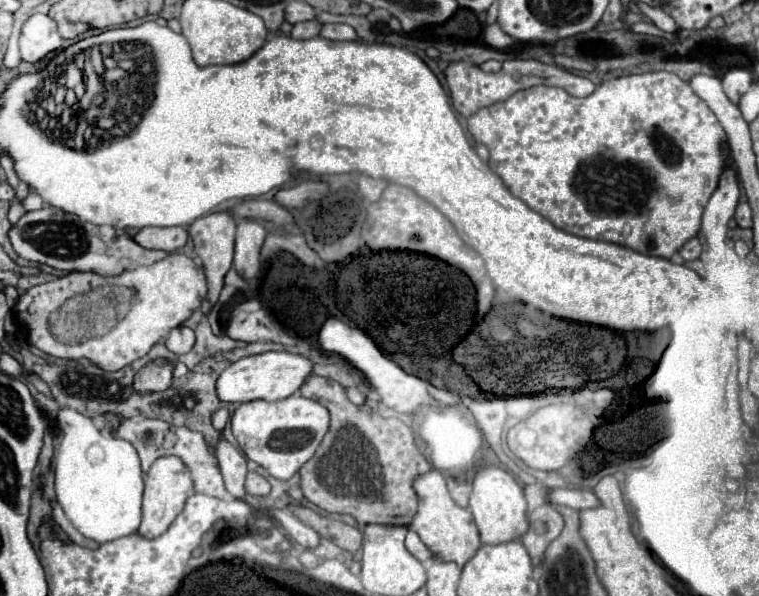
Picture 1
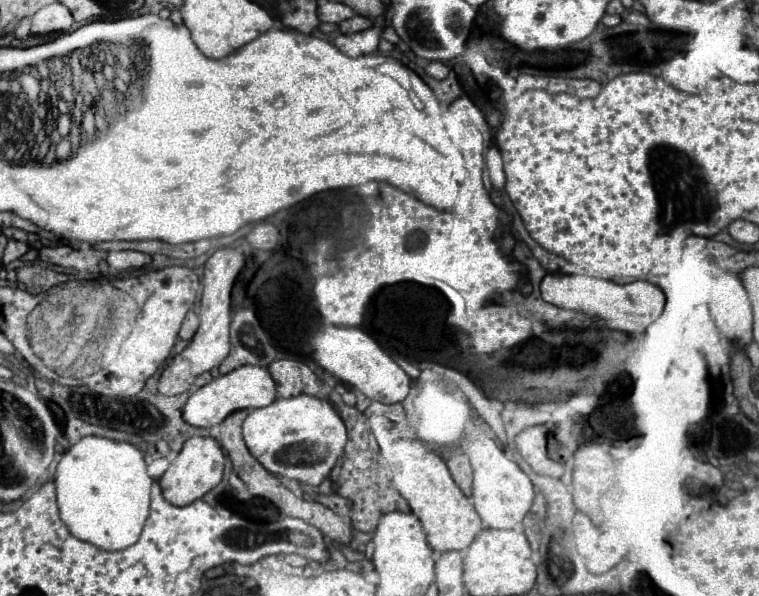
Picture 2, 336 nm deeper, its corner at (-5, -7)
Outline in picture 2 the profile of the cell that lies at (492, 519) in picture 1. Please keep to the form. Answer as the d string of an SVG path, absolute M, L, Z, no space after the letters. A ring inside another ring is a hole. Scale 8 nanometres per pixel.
M480 436L468 446L468 456L474 468L474 484L472 484L472 506L476 508L480 520L488 528L518 528L528 514L532 500L534 500L534 486L530 478L512 462L498 444L488 438Z

